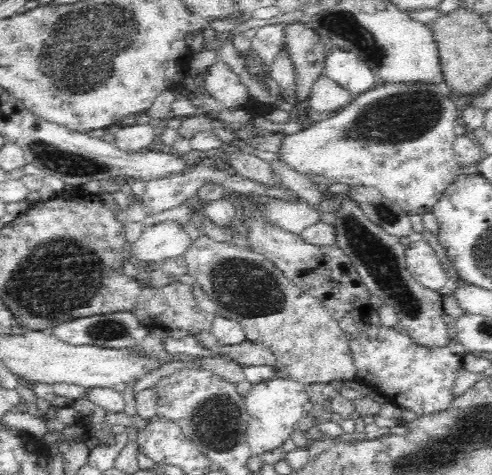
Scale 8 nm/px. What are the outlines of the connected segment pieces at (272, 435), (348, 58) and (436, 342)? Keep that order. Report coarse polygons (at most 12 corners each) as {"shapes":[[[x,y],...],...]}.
{"shapes":[[[284,375],[245,396],[251,453],[280,448],[304,411],[305,385]],[[333,48],[323,70],[353,96],[378,84],[356,54]],[[345,194],[335,245],[418,346],[450,342],[444,297],[407,269],[399,238]]]}

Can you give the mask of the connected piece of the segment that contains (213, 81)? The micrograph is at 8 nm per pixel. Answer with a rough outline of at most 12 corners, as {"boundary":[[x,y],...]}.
{"boundary":[[227,64],[205,72],[205,89],[220,103],[250,103],[247,87]]}

